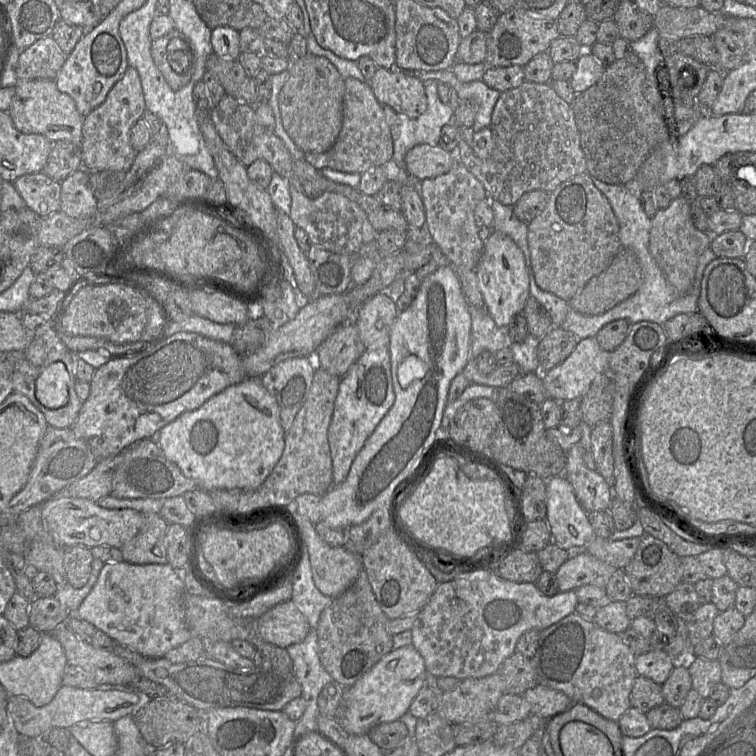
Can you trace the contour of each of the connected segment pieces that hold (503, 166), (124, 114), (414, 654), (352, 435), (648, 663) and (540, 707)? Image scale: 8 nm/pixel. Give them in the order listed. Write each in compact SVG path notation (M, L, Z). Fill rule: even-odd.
M525 80L520 86L509 89L505 92L502 92L494 106L490 128L491 128L492 136L494 139L494 148L489 158L487 159L478 158L475 155L471 145L469 145L467 142L465 142L461 138L461 131L460 131L460 142L458 144L458 148L455 153L457 160L460 161L466 167L466 169L482 183L485 190L487 191L488 199L495 199L504 205L513 206L514 204L518 202L518 200L526 192L530 192L533 190L543 190L548 193L551 193L561 183L575 176L581 175L587 172L586 158L581 148L580 133L576 126L572 105L567 103L565 100L563 100L555 92L555 90L553 89L550 83L535 83L535 82Z
M129 66L105 100L84 117L81 141L82 167L87 171L129 170L137 155L130 142L131 127L142 117L145 110L139 74L134 67Z
M412 644L393 649L355 684L345 687L335 718L349 735L368 735L373 727L399 720L408 712L412 701L425 685L426 674L425 661Z
M388 347L366 350L341 377L327 438L333 467L333 485L341 484L367 439L392 407L395 394Z
M653 648L648 652L636 655L635 666L640 676L662 685L674 669L675 660L663 649Z
M538 684L523 693L531 713L549 719L566 711L573 701L563 692Z

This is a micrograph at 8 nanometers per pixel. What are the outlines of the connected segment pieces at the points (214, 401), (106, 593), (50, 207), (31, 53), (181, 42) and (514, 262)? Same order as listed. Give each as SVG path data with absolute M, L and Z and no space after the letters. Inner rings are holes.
M246 378L242 382L229 386L219 394L212 396L198 409L183 413L155 433L152 440L155 440L168 460L175 463L187 478L198 482L203 490L222 490L255 489L259 487L280 460L285 447L285 436L286 433L280 423L280 410L276 398L264 387L260 378Z
M104 564L97 582L75 615L143 657L161 658L191 639L183 608L185 583L170 564Z
M43 171L25 174L13 182L28 208L40 217L46 217L60 210L61 182Z
M52 36L38 39L20 51L17 65L18 80L54 80L66 57L67 55L59 48Z
M174 29L153 40L151 55L173 91L189 82L195 70L195 56L189 40L180 31Z
M492 229L484 243L476 273L486 310L498 327L506 328L512 318L523 311L530 296L529 276L523 252L510 237Z

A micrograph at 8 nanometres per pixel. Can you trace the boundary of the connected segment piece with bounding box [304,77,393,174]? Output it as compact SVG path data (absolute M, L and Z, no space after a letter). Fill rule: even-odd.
M356 78L344 79L343 122L335 144L323 153L304 153L305 160L316 169L330 168L346 173L362 174L383 166L393 158L393 139L381 103L368 83Z

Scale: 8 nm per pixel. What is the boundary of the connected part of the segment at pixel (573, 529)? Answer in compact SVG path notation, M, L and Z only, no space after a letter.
M564 475L548 479L546 496L546 521L552 540L568 551L586 548L596 534L569 480Z

